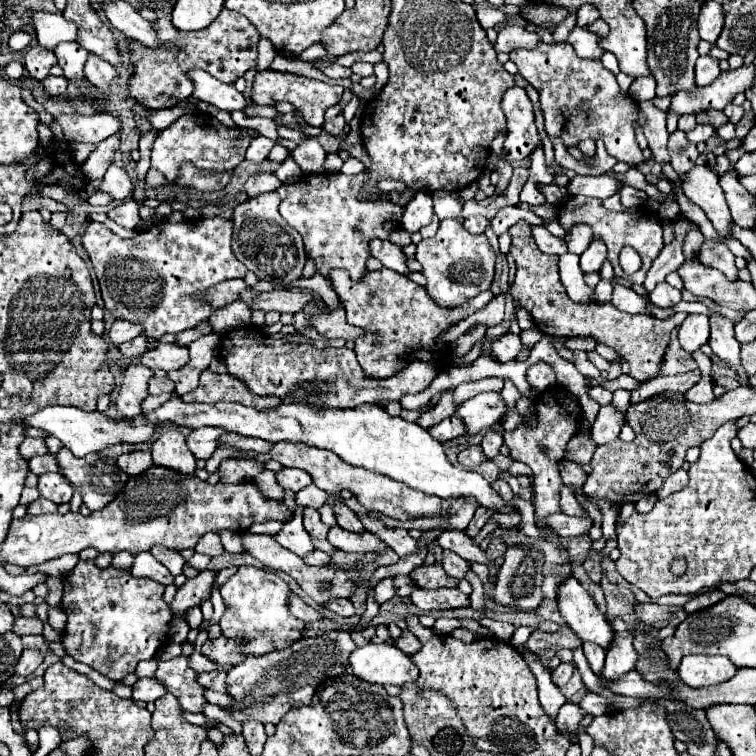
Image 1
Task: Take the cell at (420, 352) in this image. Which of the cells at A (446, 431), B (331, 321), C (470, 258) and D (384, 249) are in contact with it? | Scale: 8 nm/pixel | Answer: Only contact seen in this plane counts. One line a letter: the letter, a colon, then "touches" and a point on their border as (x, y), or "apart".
A: apart
B: touches (350, 324)
C: touches (451, 307)
D: touches (393, 270)

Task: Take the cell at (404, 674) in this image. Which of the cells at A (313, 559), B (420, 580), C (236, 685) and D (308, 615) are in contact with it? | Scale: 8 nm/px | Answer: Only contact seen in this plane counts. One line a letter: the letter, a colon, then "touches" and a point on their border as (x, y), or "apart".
A: apart
B: apart
C: touches (348, 657)
D: apart

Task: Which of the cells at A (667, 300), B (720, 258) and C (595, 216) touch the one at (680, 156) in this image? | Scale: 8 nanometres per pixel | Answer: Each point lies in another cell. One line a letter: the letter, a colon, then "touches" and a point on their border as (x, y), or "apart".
A: apart
B: apart
C: apart

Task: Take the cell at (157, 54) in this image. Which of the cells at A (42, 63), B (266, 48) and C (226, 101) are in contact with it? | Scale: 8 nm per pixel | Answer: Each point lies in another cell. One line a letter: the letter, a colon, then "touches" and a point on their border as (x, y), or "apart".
A: apart
B: touches (257, 52)
C: touches (209, 74)

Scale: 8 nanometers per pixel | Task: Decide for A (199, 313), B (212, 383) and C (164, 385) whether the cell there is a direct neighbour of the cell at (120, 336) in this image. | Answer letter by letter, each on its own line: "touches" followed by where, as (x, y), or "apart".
A: touches (133, 323)
B: apart
C: apart

